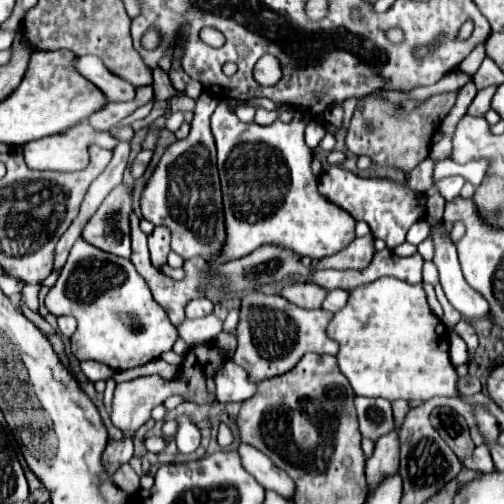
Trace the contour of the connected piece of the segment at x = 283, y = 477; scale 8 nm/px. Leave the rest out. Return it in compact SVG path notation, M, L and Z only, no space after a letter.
M241 444L239 446L239 454L243 460L243 466L249 474L255 476L255 480L265 488L265 490L273 490L277 494L281 494L287 500L293 500L295 496L295 484L291 480L291 476L277 468L263 452L259 452L257 448L249 446L249 444Z

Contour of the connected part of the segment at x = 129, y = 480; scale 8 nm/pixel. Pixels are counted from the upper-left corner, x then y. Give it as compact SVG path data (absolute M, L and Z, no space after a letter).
M123 464L115 476L113 482L117 484L117 488L121 488L125 494L135 494L141 486L139 486L139 476L133 472L133 468L129 464Z

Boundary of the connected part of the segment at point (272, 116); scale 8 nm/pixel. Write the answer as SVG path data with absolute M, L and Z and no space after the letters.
M257 108L255 112L255 124L261 124L261 126L267 126L271 122L277 120L277 112L269 112L269 110L263 110L263 108Z

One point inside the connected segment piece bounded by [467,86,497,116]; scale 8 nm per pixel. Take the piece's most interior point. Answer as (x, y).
(482, 103)

